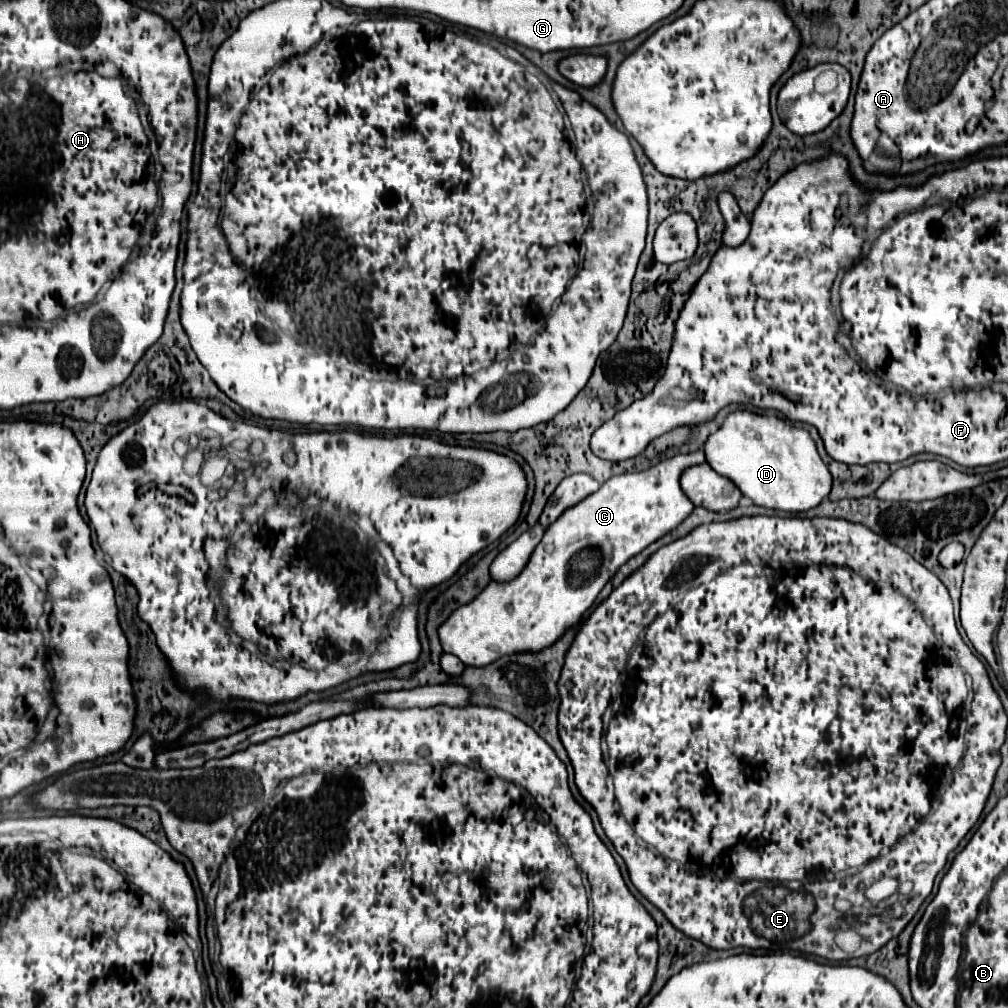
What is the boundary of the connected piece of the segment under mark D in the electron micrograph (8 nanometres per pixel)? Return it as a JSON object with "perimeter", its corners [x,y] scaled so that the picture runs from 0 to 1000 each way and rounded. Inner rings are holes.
{"perimeter":[[[746,407],[724,409],[718,421],[702,433],[696,446],[702,462],[720,472],[750,502],[798,508],[812,502],[825,482],[825,470],[815,458],[804,429],[772,413],[750,411]]]}

